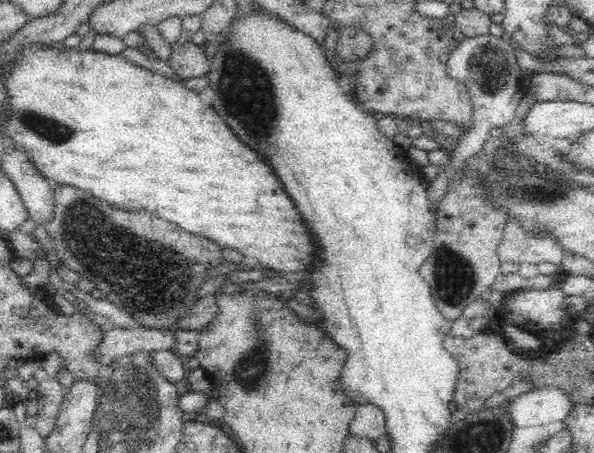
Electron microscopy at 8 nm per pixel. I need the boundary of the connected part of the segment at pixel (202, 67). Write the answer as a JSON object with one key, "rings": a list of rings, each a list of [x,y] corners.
{"rings":[[[191,40],[182,44],[177,51],[172,51],[166,62],[180,78],[187,80],[204,76],[211,66],[200,45]]]}

